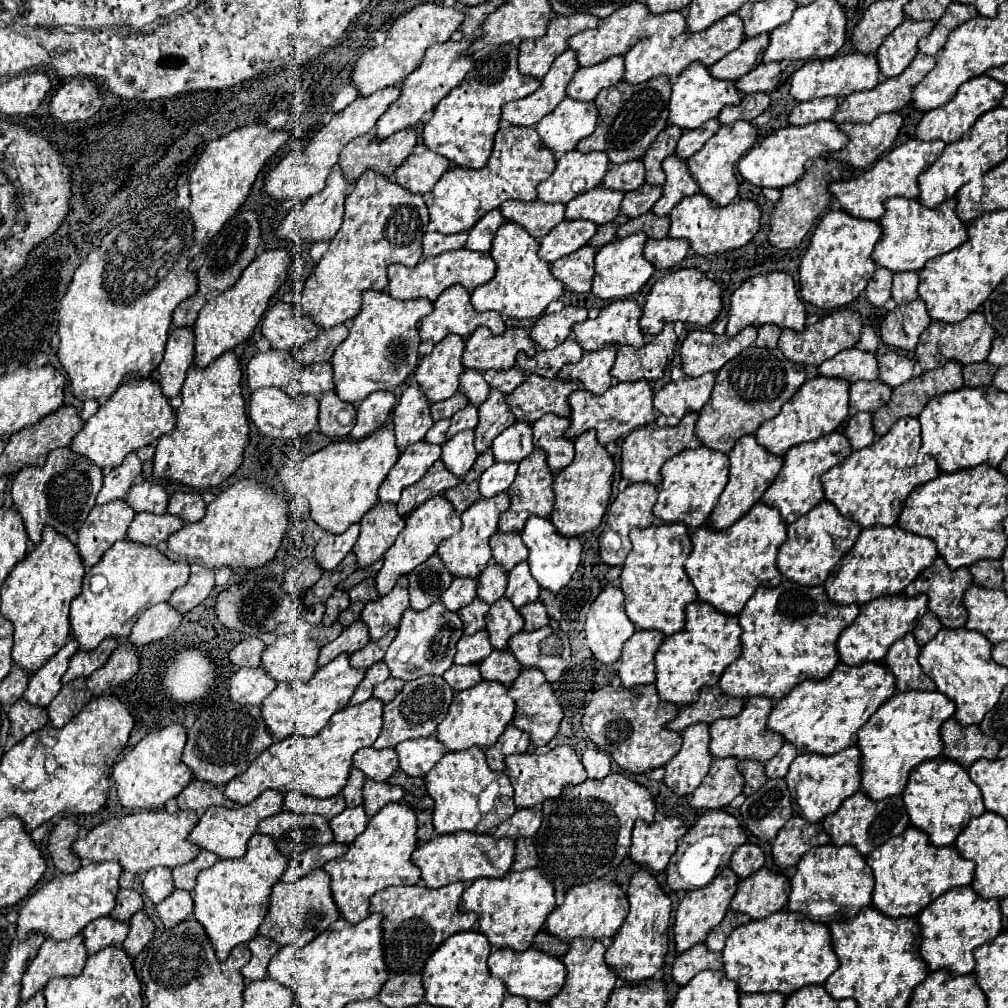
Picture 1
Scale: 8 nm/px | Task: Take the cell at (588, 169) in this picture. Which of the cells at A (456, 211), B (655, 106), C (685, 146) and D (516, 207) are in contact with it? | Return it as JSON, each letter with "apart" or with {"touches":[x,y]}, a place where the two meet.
{"A":{"touches":[546,178]},"B":{"touches":[595,150]},"C":"apart","D":{"touches":[550,202]}}

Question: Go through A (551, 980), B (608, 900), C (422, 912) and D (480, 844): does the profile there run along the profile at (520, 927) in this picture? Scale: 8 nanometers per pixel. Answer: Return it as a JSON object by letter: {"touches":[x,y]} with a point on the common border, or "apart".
{"A":{"touches":[513,948]},"B":{"touches":[548,916]},"C":{"touches":[467,911]},"D":{"touches":[492,877]}}

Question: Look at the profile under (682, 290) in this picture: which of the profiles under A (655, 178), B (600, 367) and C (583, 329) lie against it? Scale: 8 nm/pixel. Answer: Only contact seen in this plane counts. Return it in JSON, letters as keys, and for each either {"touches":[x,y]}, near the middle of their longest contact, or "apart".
{"A":"apart","B":"apart","C":{"touches":[640,318]}}

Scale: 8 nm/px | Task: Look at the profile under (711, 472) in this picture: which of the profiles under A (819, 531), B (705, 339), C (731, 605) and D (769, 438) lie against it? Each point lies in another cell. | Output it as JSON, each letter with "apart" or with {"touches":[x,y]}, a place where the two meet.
{"A":"apart","B":"apart","C":{"touches":[698,526]},"D":"apart"}

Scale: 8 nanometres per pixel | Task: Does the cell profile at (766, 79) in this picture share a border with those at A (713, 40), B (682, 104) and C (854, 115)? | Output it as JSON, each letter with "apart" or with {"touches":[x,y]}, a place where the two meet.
{"A":"apart","B":{"touches":[738,88]},"C":"apart"}

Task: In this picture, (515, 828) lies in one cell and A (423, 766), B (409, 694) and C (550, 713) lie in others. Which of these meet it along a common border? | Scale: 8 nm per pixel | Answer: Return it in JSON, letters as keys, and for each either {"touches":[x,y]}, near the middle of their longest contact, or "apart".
{"A":"apart","B":"apart","C":"apart"}

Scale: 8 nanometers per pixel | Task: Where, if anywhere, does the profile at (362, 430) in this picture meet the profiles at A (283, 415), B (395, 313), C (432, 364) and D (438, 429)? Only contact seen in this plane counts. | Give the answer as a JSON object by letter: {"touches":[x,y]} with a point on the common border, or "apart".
{"A":"apart","B":{"touches":[374,392]},"C":"apart","D":"apart"}

